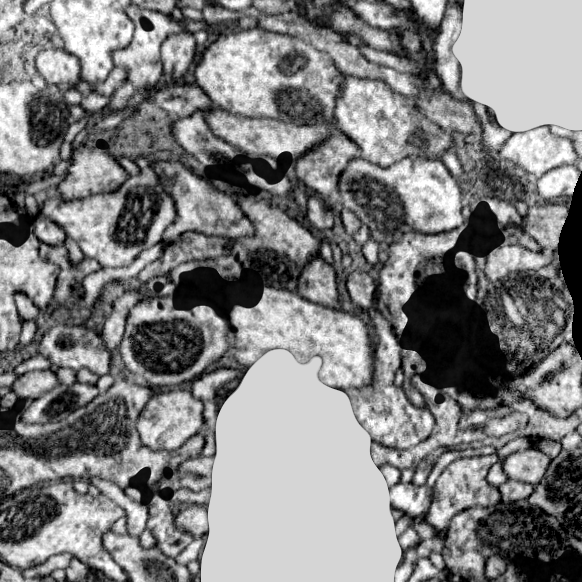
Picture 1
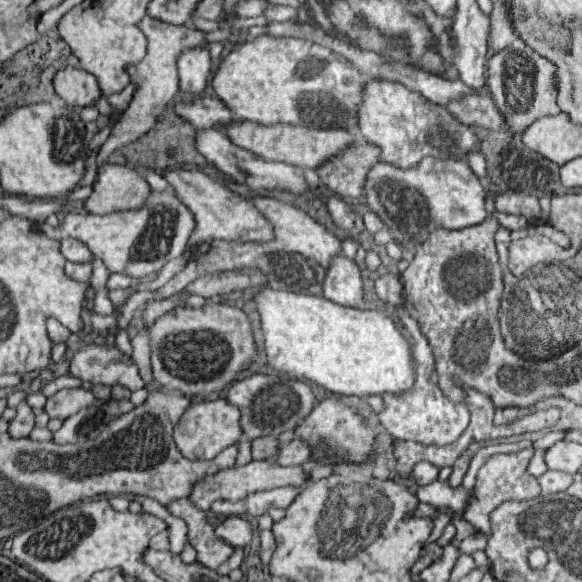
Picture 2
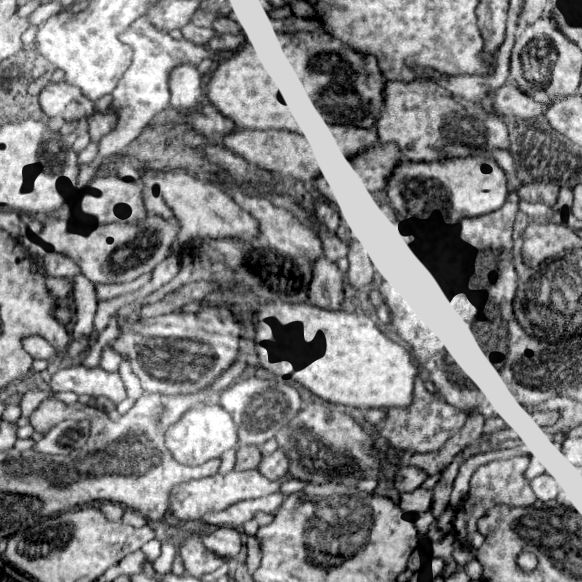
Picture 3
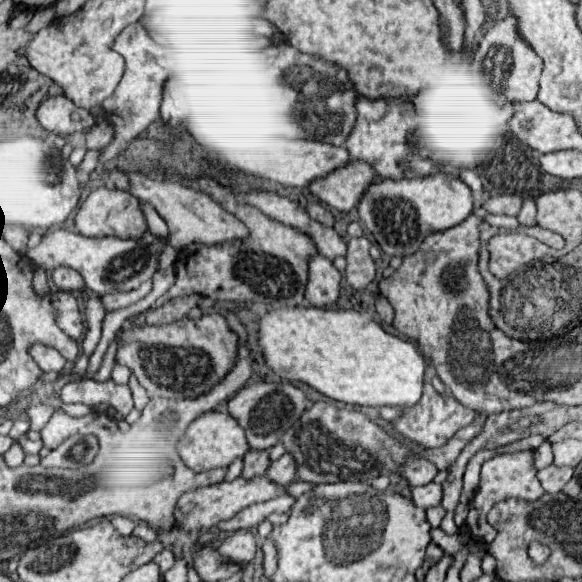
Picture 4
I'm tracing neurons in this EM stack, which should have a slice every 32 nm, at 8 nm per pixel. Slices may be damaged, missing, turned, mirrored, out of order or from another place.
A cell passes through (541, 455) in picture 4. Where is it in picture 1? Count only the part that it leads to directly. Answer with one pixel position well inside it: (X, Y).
(496, 476)

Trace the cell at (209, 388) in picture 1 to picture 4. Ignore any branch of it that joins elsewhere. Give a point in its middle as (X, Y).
(267, 411)

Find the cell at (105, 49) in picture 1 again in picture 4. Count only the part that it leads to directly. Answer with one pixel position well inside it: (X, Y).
(75, 51)

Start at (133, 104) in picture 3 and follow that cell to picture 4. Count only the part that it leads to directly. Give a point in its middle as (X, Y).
(136, 104)

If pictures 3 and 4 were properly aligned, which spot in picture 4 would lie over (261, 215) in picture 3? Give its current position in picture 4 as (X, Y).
(252, 223)

